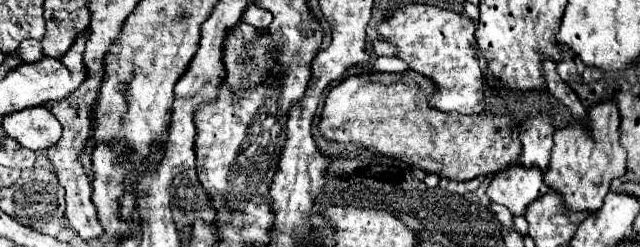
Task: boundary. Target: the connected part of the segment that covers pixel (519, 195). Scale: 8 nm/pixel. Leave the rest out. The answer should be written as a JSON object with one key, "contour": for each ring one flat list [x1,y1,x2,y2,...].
{"contour":[[510,165,494,175,486,195,490,201,506,205,512,215,522,215,526,207,538,197,546,195,550,187,542,179,542,169,532,165]]}

